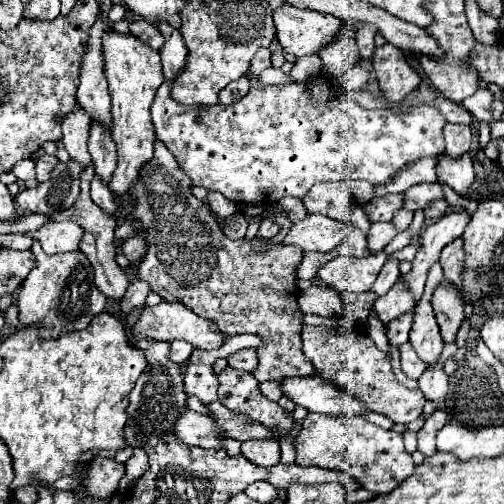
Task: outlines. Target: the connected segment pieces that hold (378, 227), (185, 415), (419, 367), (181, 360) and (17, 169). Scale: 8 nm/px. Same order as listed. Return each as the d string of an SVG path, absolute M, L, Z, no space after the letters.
M372 223L370 231L368 231L368 253L376 255L380 253L394 237L398 235L398 229L394 227L394 223Z
M184 409L174 421L174 435L178 441L186 445L198 445L198 447L220 447L220 437L216 435L216 427L212 419L204 413L196 413L190 409Z
M410 343L400 347L400 365L408 379L418 379L426 371L426 363L420 361L420 357L414 353Z
M172 341L170 343L170 353L168 353L170 361L174 361L178 365L184 365L188 361L190 353L192 353L192 345L188 345L186 341Z
M32 159L18 161L18 165L14 165L12 173L18 177L18 181L28 181L28 179L34 179L34 161L32 161Z

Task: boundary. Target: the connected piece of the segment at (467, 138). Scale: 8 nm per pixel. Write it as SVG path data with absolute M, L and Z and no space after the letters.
M447 123L444 126L445 153L459 157L470 150L472 132L469 125Z

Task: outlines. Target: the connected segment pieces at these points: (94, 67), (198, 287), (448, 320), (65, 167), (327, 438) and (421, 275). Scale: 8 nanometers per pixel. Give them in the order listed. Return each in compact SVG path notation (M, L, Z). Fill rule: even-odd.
M98 13L98 21L90 27L90 41L80 65L80 83L78 83L78 101L92 115L92 119L100 119L104 127L110 127L110 93L108 81L104 77L104 61L102 61L102 33L112 29L110 21L102 19Z
M156 141L154 159L142 167L140 179L132 187L132 197L136 201L134 207L134 221L148 231L148 253L138 267L138 279L150 283L150 289L158 293L164 301L176 301L194 311L196 315L212 321L222 329L224 335L240 335L250 333L262 337L262 345L256 349L258 353L258 367L254 369L254 377L262 383L268 379L282 379L282 377L312 377L318 375L310 359L302 353L302 309L298 305L298 277L296 269L304 257L304 251L294 245L272 245L272 249L264 253L256 253L254 247L268 245L268 241L252 239L252 241L232 241L228 239L216 215L206 207L204 201L198 201L192 195L190 179L178 169L172 153Z
M442 281L436 287L434 297L432 297L432 307L436 313L436 321L440 325L444 343L456 341L456 333L464 321L464 305L462 303L464 301L452 283Z
M70 159L68 163L60 163L48 181L38 183L36 189L24 189L20 191L14 201L24 211L50 215L56 211L64 211L72 207L80 193L80 173L82 165L78 161Z
M308 413L302 419L302 431L292 439L292 443L298 465L342 469L356 477L364 489L370 489L378 495L390 493L400 481L404 481L404 477L414 473L412 457L404 451L402 433L376 427L364 417L330 417Z
M462 209L462 211L452 211L420 229L420 249L412 261L410 273L402 275L404 285L410 289L410 293L414 293L414 301L420 301L422 297L430 265L438 261L440 251L450 241L462 237L468 223L470 223L470 211Z

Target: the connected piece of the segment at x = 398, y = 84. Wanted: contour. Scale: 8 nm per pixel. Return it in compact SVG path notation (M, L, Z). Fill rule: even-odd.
M384 43L374 51L372 65L374 65L382 95L392 103L404 101L410 95L410 91L414 91L422 83L422 77L406 61L406 55L402 53L402 49L390 43Z

